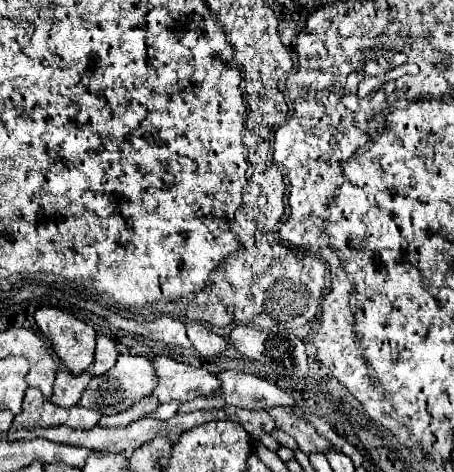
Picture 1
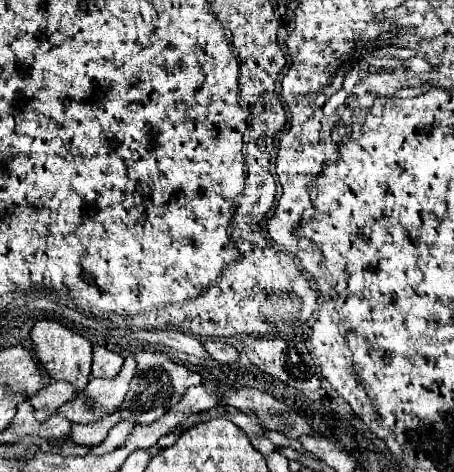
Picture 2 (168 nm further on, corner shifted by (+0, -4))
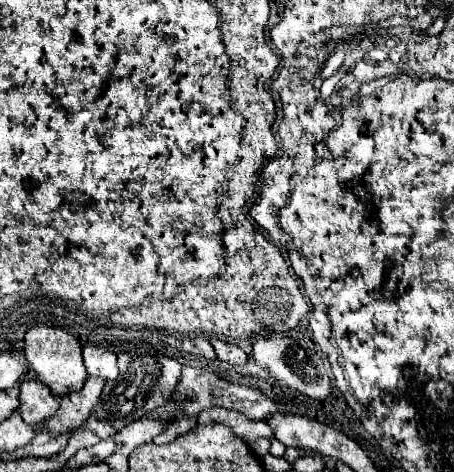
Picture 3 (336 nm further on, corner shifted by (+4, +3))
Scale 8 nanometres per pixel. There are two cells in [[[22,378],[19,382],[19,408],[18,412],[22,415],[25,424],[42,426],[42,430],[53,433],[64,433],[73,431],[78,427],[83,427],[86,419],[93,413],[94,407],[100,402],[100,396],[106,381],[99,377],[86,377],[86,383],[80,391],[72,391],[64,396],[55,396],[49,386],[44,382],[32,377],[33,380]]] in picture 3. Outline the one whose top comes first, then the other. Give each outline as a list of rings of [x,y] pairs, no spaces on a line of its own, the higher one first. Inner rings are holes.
[[[86,377],[86,383],[80,391],[72,391],[61,396],[60,406],[49,420],[42,424],[42,430],[64,433],[83,427],[86,419],[100,402],[102,389],[106,381],[99,377]]]
[[[32,377],[33,380],[22,378],[19,382],[19,408],[25,424],[42,426],[49,420],[60,406],[60,396],[55,396],[49,386]]]

